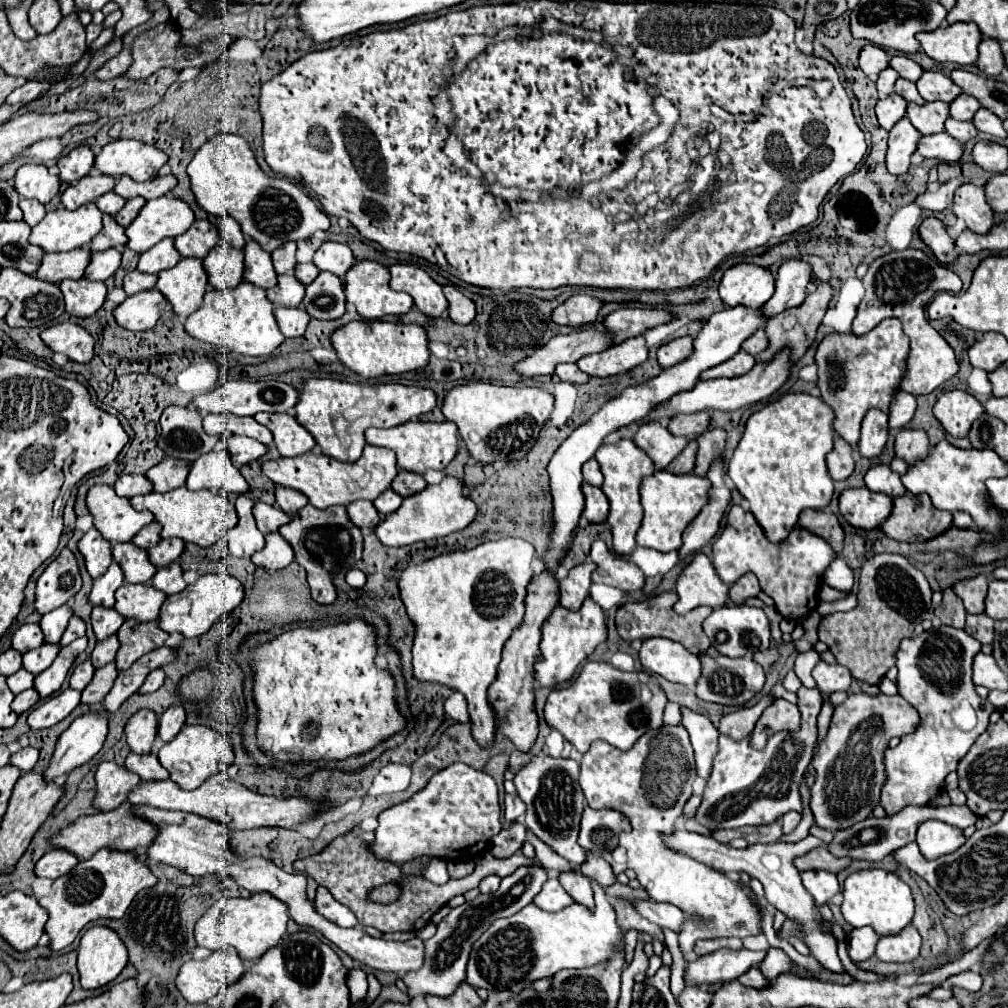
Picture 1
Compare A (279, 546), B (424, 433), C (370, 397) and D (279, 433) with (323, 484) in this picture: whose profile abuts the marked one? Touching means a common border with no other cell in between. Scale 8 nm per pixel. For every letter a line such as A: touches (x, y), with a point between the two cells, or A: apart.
A: apart
B: touches (386, 448)
C: touches (341, 460)
D: touches (297, 454)

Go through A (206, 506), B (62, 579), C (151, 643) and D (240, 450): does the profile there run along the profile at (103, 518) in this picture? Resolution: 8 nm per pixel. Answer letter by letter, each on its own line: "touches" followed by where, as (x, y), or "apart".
A: touches (141, 510)
B: apart
C: apart
D: apart

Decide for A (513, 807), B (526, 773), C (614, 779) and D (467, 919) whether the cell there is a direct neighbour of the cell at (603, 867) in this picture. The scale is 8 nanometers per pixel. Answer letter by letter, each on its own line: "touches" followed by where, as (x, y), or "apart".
A: apart
B: touches (584, 859)
C: touches (609, 865)
D: apart

